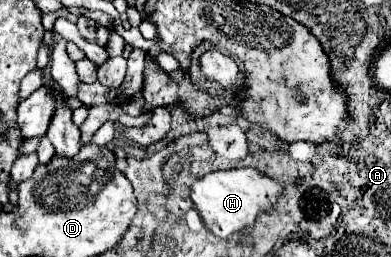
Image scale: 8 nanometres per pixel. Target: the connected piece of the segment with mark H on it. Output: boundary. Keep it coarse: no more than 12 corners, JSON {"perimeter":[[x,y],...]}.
{"perimeter":[[255,168],[191,184],[205,228],[227,238],[253,226],[281,194]]}

